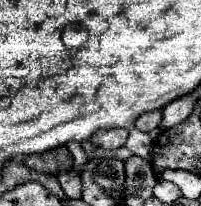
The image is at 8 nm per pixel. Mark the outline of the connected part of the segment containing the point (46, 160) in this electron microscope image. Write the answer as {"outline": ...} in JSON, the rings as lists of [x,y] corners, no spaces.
{"outline":[[[59,146],[59,148],[53,148],[49,152],[45,152],[45,154],[25,156],[23,164],[29,166],[29,168],[33,168],[33,170],[45,172],[45,174],[55,174],[57,170],[59,172],[71,170],[73,168],[73,156],[67,150],[67,146]]]}

